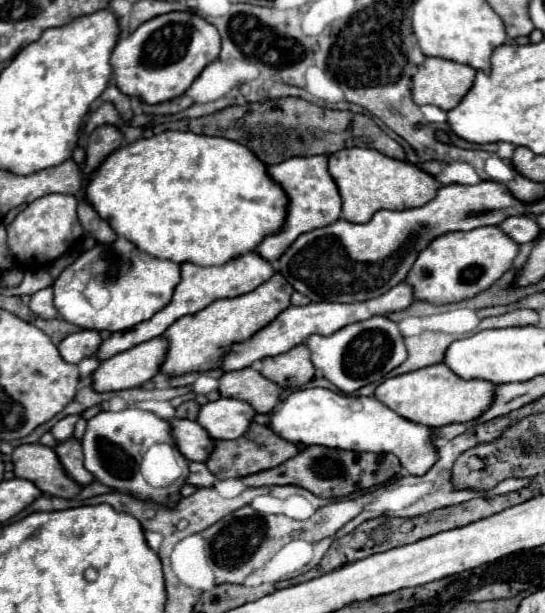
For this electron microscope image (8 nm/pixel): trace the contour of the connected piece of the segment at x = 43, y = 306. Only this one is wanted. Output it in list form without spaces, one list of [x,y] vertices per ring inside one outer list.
[[[44,288],[44,290],[38,290],[36,294],[32,294],[30,310],[40,318],[56,318],[58,312],[52,302],[52,288]]]

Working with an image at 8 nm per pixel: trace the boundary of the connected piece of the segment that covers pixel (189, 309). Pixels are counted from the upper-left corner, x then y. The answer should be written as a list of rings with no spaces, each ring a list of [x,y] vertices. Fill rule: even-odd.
[[[248,252],[248,254],[242,254],[238,258],[232,258],[230,262],[222,264],[222,266],[198,266],[198,264],[192,264],[192,262],[184,262],[184,264],[180,264],[180,284],[174,288],[174,296],[172,296],[170,304],[164,306],[160,312],[156,312],[150,320],[144,320],[130,330],[114,332],[110,338],[106,338],[102,342],[96,358],[98,360],[108,360],[108,358],[112,358],[112,356],[116,356],[124,350],[130,350],[136,344],[142,344],[142,342],[152,340],[156,336],[162,336],[166,332],[166,328],[172,326],[178,318],[182,318],[186,314],[200,312],[206,306],[210,306],[214,300],[242,296],[242,294],[254,290],[256,286],[260,286],[262,282],[266,282],[272,274],[274,274],[272,264],[264,262],[256,252]]]

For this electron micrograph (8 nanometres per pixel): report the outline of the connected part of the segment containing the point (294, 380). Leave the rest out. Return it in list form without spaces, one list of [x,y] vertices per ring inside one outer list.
[[[298,344],[284,354],[264,358],[260,362],[260,372],[282,388],[300,388],[314,378],[310,350],[304,344]]]

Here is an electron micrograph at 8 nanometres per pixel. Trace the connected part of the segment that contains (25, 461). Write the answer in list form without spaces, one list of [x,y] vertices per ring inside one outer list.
[[[22,444],[12,452],[14,474],[34,482],[44,494],[74,498],[80,486],[64,472],[56,452],[44,444]]]

